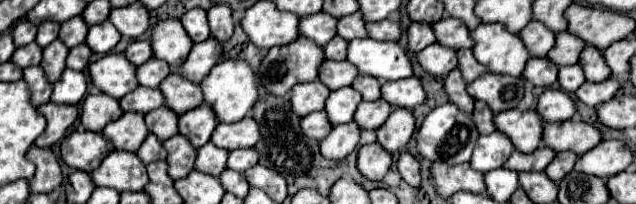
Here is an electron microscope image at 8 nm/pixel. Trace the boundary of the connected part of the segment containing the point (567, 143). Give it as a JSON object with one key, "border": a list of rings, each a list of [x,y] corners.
{"border":[[[581,119],[547,123],[543,129],[543,143],[553,151],[573,151],[583,155],[601,143],[601,131]]]}

